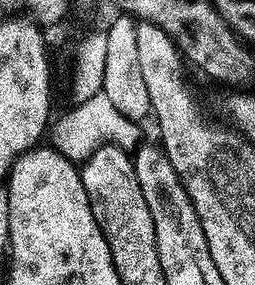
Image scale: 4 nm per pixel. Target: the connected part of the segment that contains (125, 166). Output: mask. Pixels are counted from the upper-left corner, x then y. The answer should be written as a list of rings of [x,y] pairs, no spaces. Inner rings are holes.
[[[107,145],[96,151],[96,153],[81,166],[80,172],[83,189],[89,197],[91,209],[93,209],[93,216],[105,234],[109,247],[111,248],[114,243],[118,243],[118,239],[122,239],[122,235],[130,235],[130,239],[138,239],[138,231],[130,231],[130,227],[146,227],[146,231],[150,231],[150,235],[146,235],[146,239],[150,239],[150,251],[158,251],[155,224],[151,215],[150,206],[147,204],[146,198],[143,195],[138,174],[135,171],[133,158],[120,148]],[[110,227],[122,227],[122,231],[114,231],[114,235],[118,235],[118,239],[114,239],[114,235],[109,235]]]

